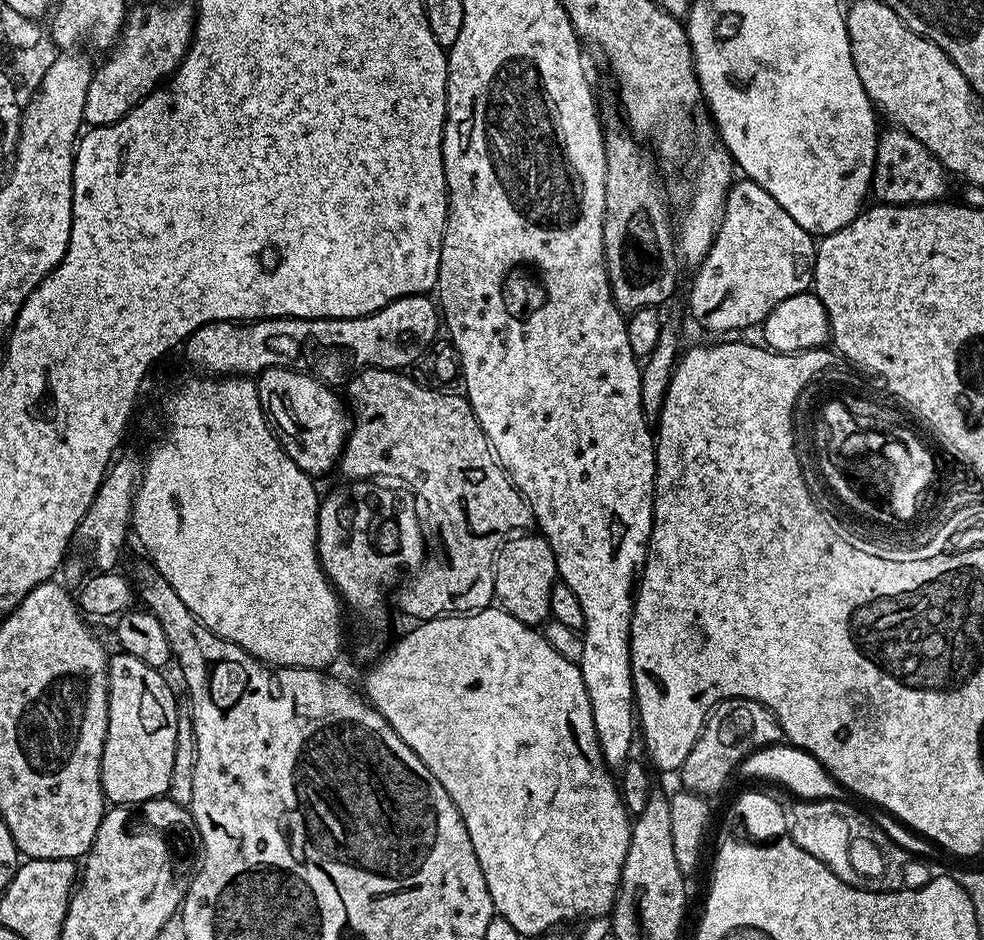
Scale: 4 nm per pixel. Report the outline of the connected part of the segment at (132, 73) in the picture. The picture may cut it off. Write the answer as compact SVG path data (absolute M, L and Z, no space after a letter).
M140 4L129 11L124 18L124 28L120 31L120 39L111 49L108 61L97 67L92 73L92 81L86 90L86 106L84 107L84 124L99 126L112 124L121 120L129 110L145 100L151 92L155 92L175 73L184 55L192 46L192 33L196 27L196 15L193 5L188 4Z

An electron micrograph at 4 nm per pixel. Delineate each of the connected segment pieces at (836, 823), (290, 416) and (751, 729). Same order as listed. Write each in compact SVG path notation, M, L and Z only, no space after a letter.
M843 799L783 801L786 830L806 854L814 854L842 882L867 892L899 892L905 887L904 867L910 860L905 852L876 824L875 819L859 816Z
M311 378L294 379L298 380L288 380L284 384L284 396L288 400L267 401L266 412L277 429L285 428L285 432L282 432L282 443L292 461L307 476L319 478L326 475L331 468L333 471L337 467L340 453L343 452L350 433L350 416L346 411L345 401L336 400L332 393L335 391L331 387L324 386L319 389L324 400L312 400L316 396L317 381Z
M721 700L712 709L707 720L704 721L704 729L700 731L700 737L694 742L694 750L686 754L686 762L678 769L678 777L685 789L696 793L697 796L705 798L711 797L711 792L716 792L734 773L739 769L740 764L752 752L757 749L779 745L784 740L784 731L780 728L778 718L764 704L759 704L753 700Z

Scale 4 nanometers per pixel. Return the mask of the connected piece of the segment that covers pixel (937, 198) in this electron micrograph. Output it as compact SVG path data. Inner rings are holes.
M888 126L879 133L876 165L872 175L871 195L882 204L935 204L943 201L948 192L948 169L904 128Z

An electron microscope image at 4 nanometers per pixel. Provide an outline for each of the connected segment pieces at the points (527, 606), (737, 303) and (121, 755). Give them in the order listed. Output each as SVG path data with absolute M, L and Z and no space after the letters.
M520 534L509 539L496 554L495 599L518 621L540 626L551 617L552 588L558 582L556 559L550 542L542 534Z
M740 178L728 189L724 216L706 258L695 269L688 308L708 332L763 325L764 319L786 298L813 287L817 241L802 230L762 186Z
M123 650L117 651L117 656L113 655L108 661L108 729L102 750L100 781L105 801L113 805L145 804L147 800L163 797L170 786L180 716L176 712L176 696L164 674L161 669L152 668Z

